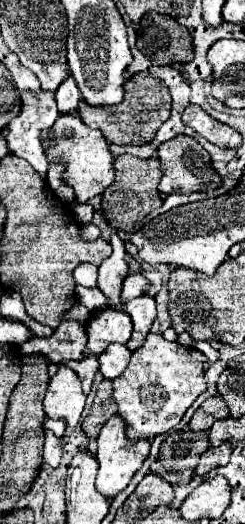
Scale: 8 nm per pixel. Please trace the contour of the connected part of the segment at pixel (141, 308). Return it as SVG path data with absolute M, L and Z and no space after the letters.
M143 293L143 295L139 295L137 299L131 299L125 307L123 307L123 311L133 319L133 335L131 335L131 339L127 341L127 347L131 349L131 351L135 351L141 343L143 343L143 339L147 337L147 333L149 333L149 327L151 327L151 323L155 321L155 299L151 297L151 295L147 295L147 293Z

